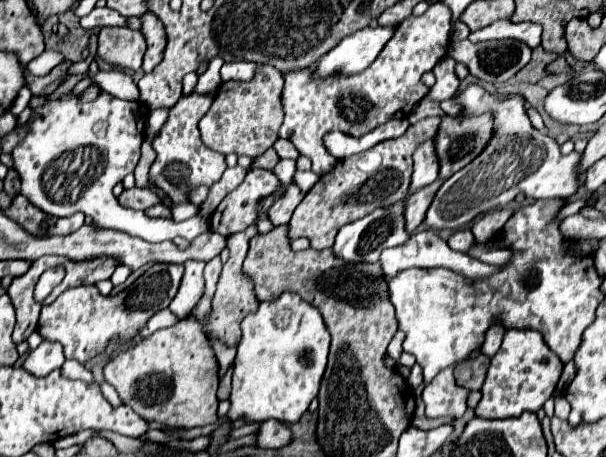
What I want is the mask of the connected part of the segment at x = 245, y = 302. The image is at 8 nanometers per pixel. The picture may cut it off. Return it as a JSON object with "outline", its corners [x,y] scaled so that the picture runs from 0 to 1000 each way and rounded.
{"outline":[[[409,495],[406,503],[399,508],[389,508],[383,516],[376,516],[376,547],[380,547],[380,565],[376,573],[366,582],[366,595],[363,595],[363,608],[360,608],[360,621],[356,621],[356,639],[350,648],[350,678],[343,687],[343,696],[337,700],[327,700],[337,731],[343,735],[356,735],[366,753],[373,757],[393,757],[396,748],[396,735],[399,735],[399,722],[396,722],[396,709],[403,700],[403,691],[409,691],[409,683],[422,683],[422,665],[426,652],[419,648],[419,635],[416,635],[416,621],[409,613],[403,613],[399,595],[396,595],[396,582],[403,573],[403,560],[409,551],[409,525],[426,512],[422,495]]]}

